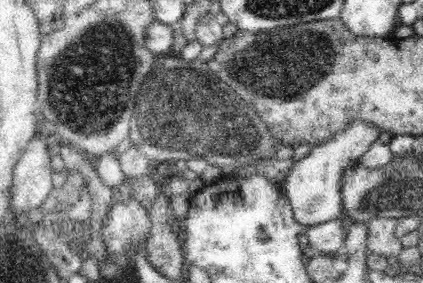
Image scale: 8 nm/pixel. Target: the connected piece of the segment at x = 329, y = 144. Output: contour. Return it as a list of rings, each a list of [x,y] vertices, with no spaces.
[[[356,117],[348,121],[339,132],[332,133],[325,141],[316,144],[304,158],[295,160],[284,179],[284,188],[290,198],[296,221],[310,227],[338,219],[340,213],[344,212],[340,193],[342,175],[349,167],[357,164],[368,147],[378,140],[379,135],[378,126]]]

